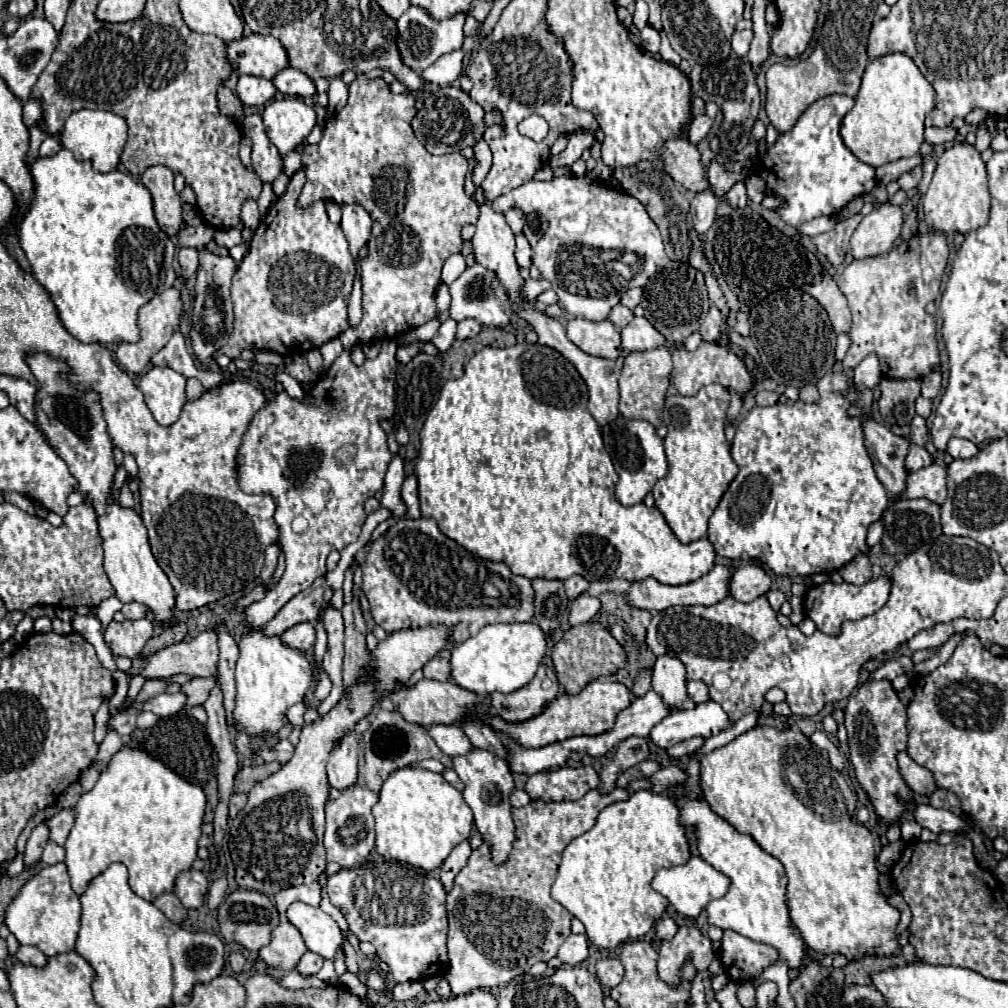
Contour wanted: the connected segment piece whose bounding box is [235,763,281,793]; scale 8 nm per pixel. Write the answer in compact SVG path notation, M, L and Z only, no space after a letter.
M259 763L259 765L243 767L235 777L235 793L249 793L249 789L257 781L263 781L265 777L273 775L279 769L281 769L281 763Z

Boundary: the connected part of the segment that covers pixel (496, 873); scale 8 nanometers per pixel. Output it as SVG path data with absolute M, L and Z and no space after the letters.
M591 789L577 801L531 801L525 807L513 809L515 821L515 841L505 865L497 865L491 859L489 843L483 841L479 849L475 849L467 861L467 865L457 873L453 881L453 889L447 893L447 915L449 915L449 969L445 977L451 983L453 995L465 995L475 989L491 989L521 977L531 965L539 961L549 961L557 955L563 941L571 935L573 915L551 897L551 885L555 881L561 853L567 843L593 827L593 821L605 805L613 801L627 799L629 793L625 789L613 789L611 793L601 793L599 789Z

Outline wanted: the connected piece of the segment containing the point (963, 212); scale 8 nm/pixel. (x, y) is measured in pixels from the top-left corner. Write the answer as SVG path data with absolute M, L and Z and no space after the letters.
M955 143L937 159L937 169L927 193L921 197L925 221L931 229L953 235L969 233L983 227L989 221L989 187L987 187L987 169L981 161L979 151L969 143Z

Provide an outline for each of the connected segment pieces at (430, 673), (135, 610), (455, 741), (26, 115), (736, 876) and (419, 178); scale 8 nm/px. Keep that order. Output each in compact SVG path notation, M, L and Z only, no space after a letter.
M449 653L445 657L437 657L437 661L429 661L423 667L423 673L427 679L437 679L437 681L447 681L449 679Z
M127 603L123 605L121 613L125 615L125 619L143 619L147 615L147 607L145 605L139 605L139 603Z
M427 725L427 733L433 737L437 747L451 757L465 755L471 749L471 741L457 725Z
M27 101L23 105L23 123L27 127L33 127L39 117L41 117L41 101Z
M701 749L691 757L691 763L687 765L687 783L685 783L685 797L677 799L677 805L681 809L681 823L685 827L697 829L697 843L701 857L713 865L717 871L731 877L731 889L723 899L711 901L707 905L707 917L709 923L721 929L737 931L757 943L771 945L779 951L779 959L787 963L791 969L799 969L805 961L807 945L799 933L799 929L793 925L789 917L789 905L787 905L787 877L785 867L779 859L765 853L749 835L739 833L735 827L731 827L727 821L723 821L719 815L711 811L707 801L703 801L701 787L699 787L699 759Z
M357 75L357 79L349 85L347 105L341 113L329 119L323 139L317 145L307 145L301 153L303 165L307 165L307 181L299 193L297 205L305 209L315 201L333 201L337 205L357 203L365 207L375 225L383 229L383 233L371 233L367 243L369 255L361 261L363 319L357 327L341 333L339 339L345 349L351 349L355 343L393 339L431 321L437 313L435 289L441 283L441 267L449 255L461 251L461 229L479 219L479 205L473 197L465 195L463 189L467 159L461 153L441 157L427 153L411 131L411 119L415 113L415 99L409 93L393 95L383 79L377 77L367 81L365 75Z

